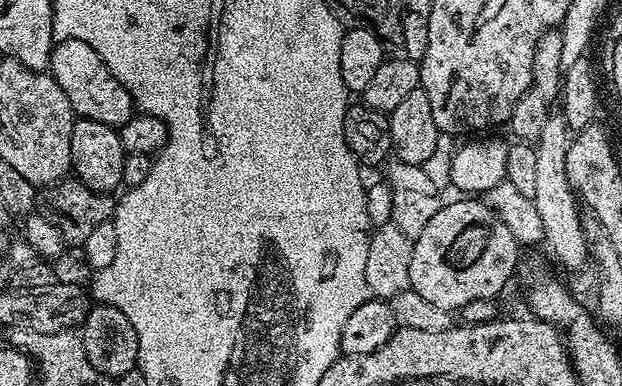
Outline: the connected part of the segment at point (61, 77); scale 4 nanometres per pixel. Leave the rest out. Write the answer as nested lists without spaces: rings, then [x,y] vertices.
[[[82,39],[55,42],[49,55],[48,69],[58,87],[66,91],[66,99],[70,99],[70,107],[77,118],[85,117],[119,127],[132,117],[134,106],[131,95],[122,83],[118,83],[118,79],[114,79],[114,75],[110,75],[106,63],[98,59],[98,51],[94,51],[90,43],[82,43]]]

